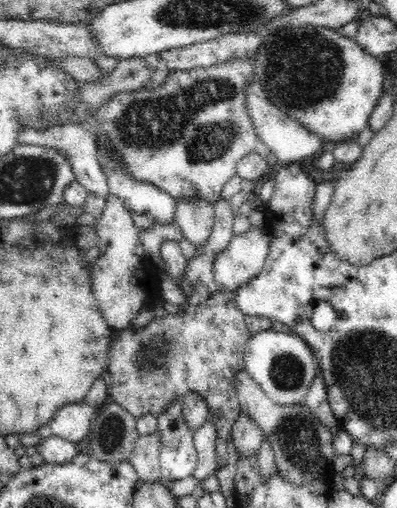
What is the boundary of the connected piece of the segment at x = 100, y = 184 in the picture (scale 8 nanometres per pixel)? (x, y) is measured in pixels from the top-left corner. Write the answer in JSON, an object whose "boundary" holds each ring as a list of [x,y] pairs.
{"boundary":[[[63,124],[50,127],[48,130],[35,130],[29,127],[21,127],[17,133],[17,144],[41,145],[43,147],[54,147],[65,154],[70,161],[76,180],[85,187],[89,194],[95,194],[103,199],[111,195],[109,183],[107,183],[103,168],[98,160],[96,140],[91,135],[86,124]]]}

